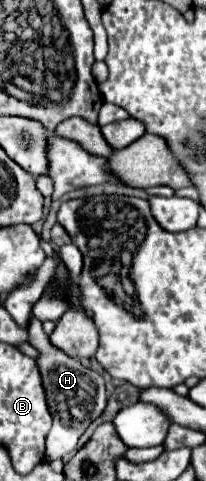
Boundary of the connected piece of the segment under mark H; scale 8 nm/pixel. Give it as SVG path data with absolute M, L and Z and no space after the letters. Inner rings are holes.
M31 316L27 330L31 334L31 344L41 352L37 364L41 368L41 378L47 392L47 404L53 416L53 428L47 436L47 458L55 460L55 458L63 458L65 454L71 454L77 448L79 436L105 410L107 404L105 380L93 368L83 366L79 360L67 356L63 350L57 350L51 342L41 340L47 336L43 332L42 322L39 322L35 316Z

